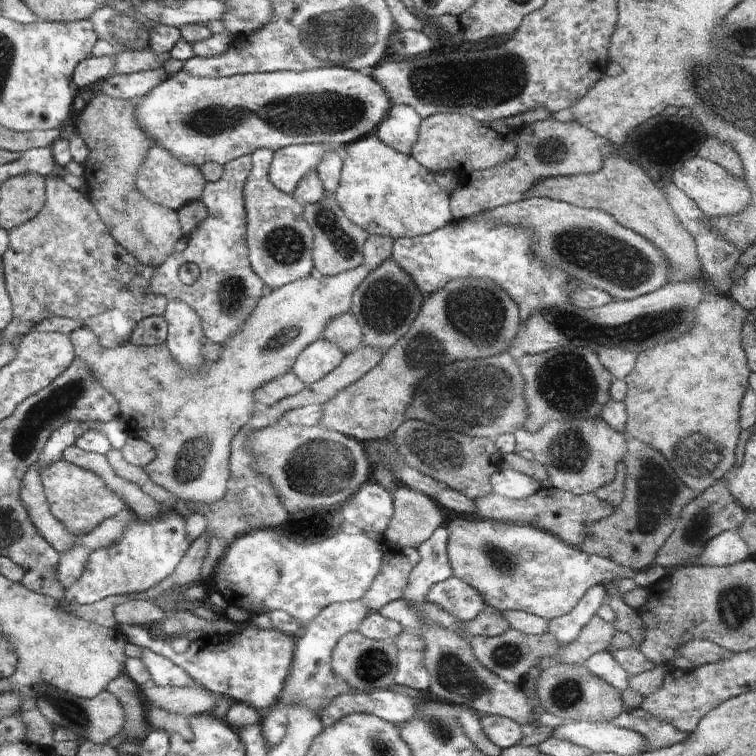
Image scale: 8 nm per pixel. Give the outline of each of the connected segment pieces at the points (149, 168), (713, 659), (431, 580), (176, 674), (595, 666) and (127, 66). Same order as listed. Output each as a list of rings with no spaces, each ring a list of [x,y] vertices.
[[[154,145],[146,155],[144,162],[137,170],[135,185],[139,193],[148,201],[164,205],[177,211],[187,202],[198,201],[206,186],[205,178],[196,165],[180,161],[174,153],[168,153],[162,145]]]
[[[694,639],[682,644],[676,650],[675,665],[682,665],[686,660],[691,660],[696,666],[708,663],[717,663],[729,659],[732,651],[722,648],[710,639]]]
[[[442,524],[417,548],[421,559],[409,572],[409,583],[402,596],[409,603],[423,605],[431,586],[453,576],[447,553],[449,534],[448,526]]]
[[[141,648],[140,659],[144,661],[144,664],[151,674],[151,680],[153,680],[156,685],[163,687],[203,688],[201,684],[190,677],[184,669],[176,666],[171,660],[168,660],[162,655],[157,655],[151,650]]]
[[[610,651],[593,654],[584,664],[588,671],[613,686],[619,693],[629,687],[627,672],[614,660]]]
[[[150,48],[142,50],[117,50],[113,56],[113,72],[116,75],[127,75],[149,71],[162,67],[157,54]]]

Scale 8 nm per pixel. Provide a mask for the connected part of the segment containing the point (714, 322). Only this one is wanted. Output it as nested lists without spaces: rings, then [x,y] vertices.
[[[728,294],[724,295],[706,295],[706,298],[702,300],[695,310],[695,323],[694,326],[689,329],[688,334],[681,336],[674,340],[674,342],[668,342],[668,344],[660,344],[651,347],[648,350],[642,351],[637,354],[636,366],[634,370],[625,376],[626,384],[628,384],[628,392],[623,400],[626,412],[628,412],[628,422],[626,422],[625,430],[630,436],[634,436],[634,439],[641,440],[650,444],[653,449],[662,453],[662,456],[666,458],[668,464],[672,467],[672,470],[681,478],[686,486],[689,486],[695,492],[703,492],[708,487],[711,487],[716,481],[724,478],[724,476],[732,470],[735,466],[735,448],[739,441],[741,433],[741,426],[738,424],[740,416],[738,416],[741,409],[741,400],[744,393],[749,389],[749,369],[747,363],[747,356],[743,349],[741,342],[741,331],[743,330],[743,324],[746,321],[749,311],[746,310],[741,304],[738,304]]]

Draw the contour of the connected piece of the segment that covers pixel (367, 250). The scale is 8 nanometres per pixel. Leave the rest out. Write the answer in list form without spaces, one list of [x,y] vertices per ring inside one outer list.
[[[368,235],[367,241],[363,244],[363,263],[359,267],[333,277],[314,273],[308,278],[266,291],[264,296],[258,299],[251,315],[245,318],[239,331],[236,334],[230,333],[221,344],[219,358],[205,366],[203,375],[185,373],[173,361],[165,344],[140,346],[128,340],[123,345],[106,348],[99,346],[97,336],[88,328],[80,327],[69,333],[76,357],[89,364],[89,369],[103,384],[106,392],[116,399],[123,431],[139,436],[156,451],[156,458],[143,468],[150,478],[182,501],[195,502],[198,505],[211,505],[219,501],[225,495],[230,476],[229,456],[232,439],[240,437],[239,430],[250,422],[257,411],[255,392],[259,387],[291,372],[302,350],[322,338],[325,324],[329,323],[332,317],[350,310],[356,287],[377,266],[391,258],[393,241],[392,237]]]

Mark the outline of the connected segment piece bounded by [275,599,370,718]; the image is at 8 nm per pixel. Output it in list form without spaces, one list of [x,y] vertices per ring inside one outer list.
[[[362,600],[329,604],[309,623],[300,623],[296,631],[295,653],[289,676],[283,686],[283,694],[276,707],[299,705],[319,718],[323,710],[344,692],[350,692],[348,683],[334,674],[331,654],[343,634],[358,631],[359,624],[370,614],[370,607]]]

